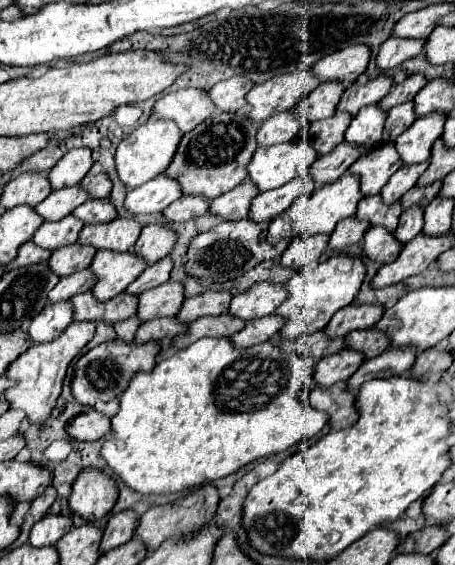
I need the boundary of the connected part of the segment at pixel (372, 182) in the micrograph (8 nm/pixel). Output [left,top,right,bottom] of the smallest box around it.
[349,142,403,196]

